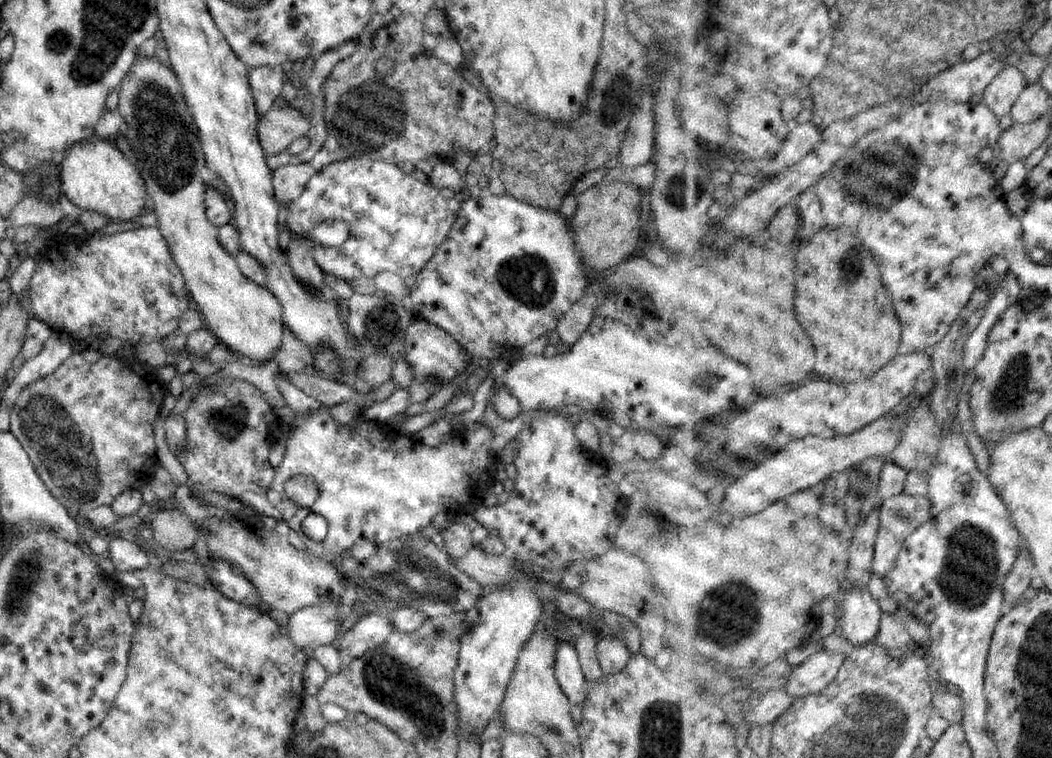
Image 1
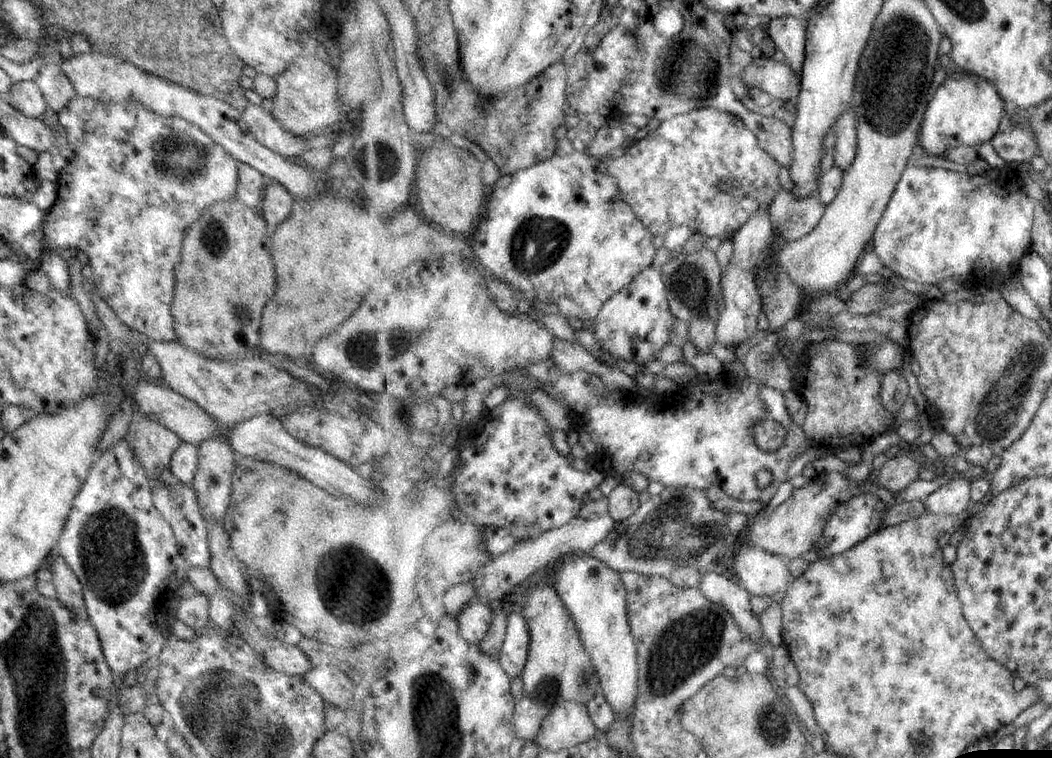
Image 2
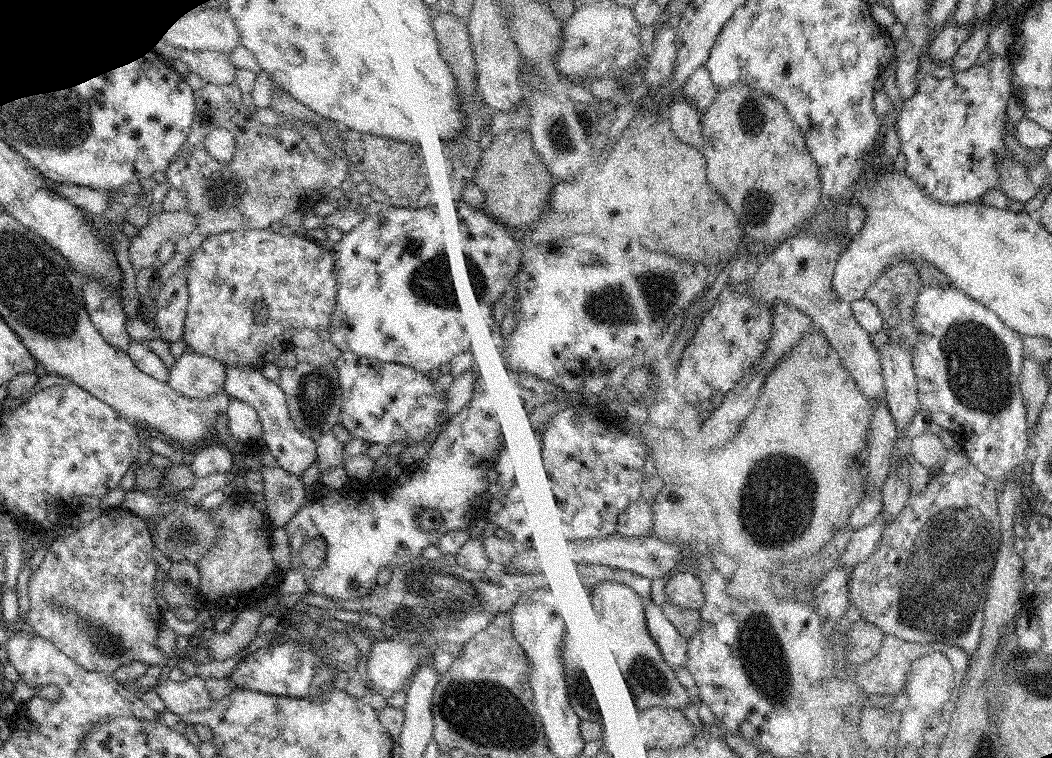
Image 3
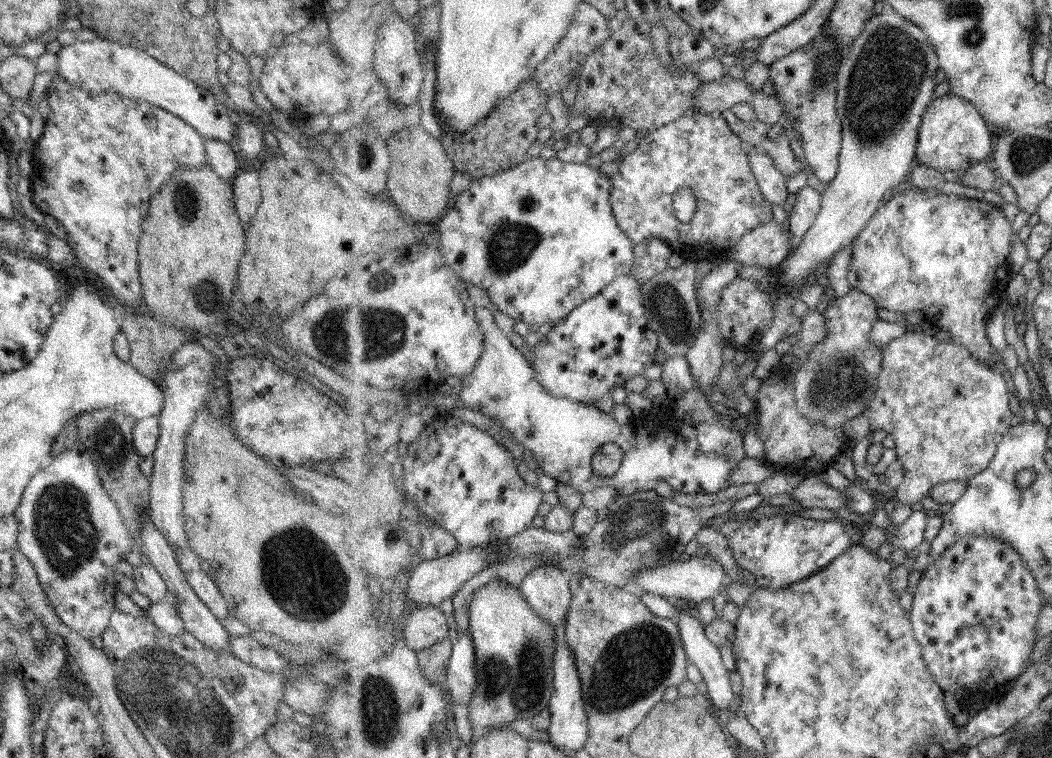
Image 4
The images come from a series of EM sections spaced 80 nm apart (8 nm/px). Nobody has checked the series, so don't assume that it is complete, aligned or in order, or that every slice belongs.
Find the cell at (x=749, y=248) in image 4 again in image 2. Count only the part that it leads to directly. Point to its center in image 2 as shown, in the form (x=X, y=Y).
(x=792, y=219)

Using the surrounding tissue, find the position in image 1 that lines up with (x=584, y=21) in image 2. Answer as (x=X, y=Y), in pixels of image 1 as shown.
(x=469, y=61)

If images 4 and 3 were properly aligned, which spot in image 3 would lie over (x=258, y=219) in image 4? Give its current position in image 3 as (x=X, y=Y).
(x=688, y=150)

